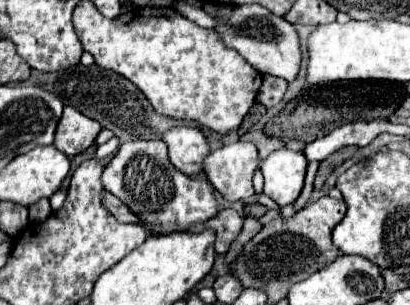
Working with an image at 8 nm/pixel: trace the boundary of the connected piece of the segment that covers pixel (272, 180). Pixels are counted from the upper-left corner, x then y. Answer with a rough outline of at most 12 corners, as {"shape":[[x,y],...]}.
{"shape":[[277,149],[261,161],[263,193],[291,205],[307,171],[303,153]]}

